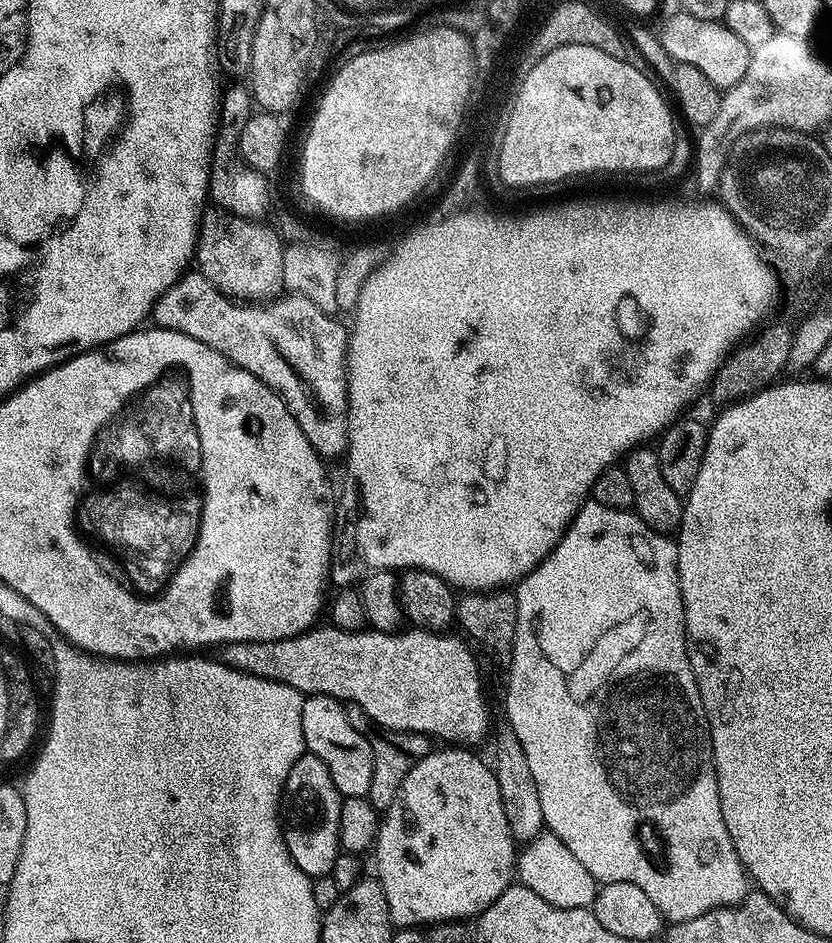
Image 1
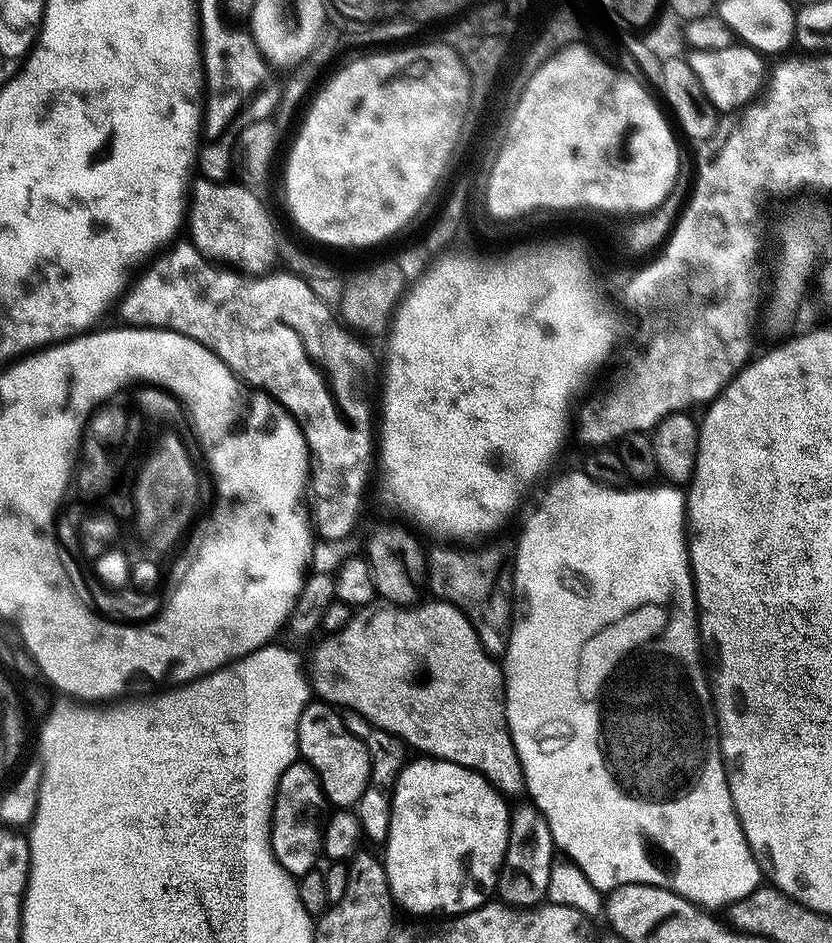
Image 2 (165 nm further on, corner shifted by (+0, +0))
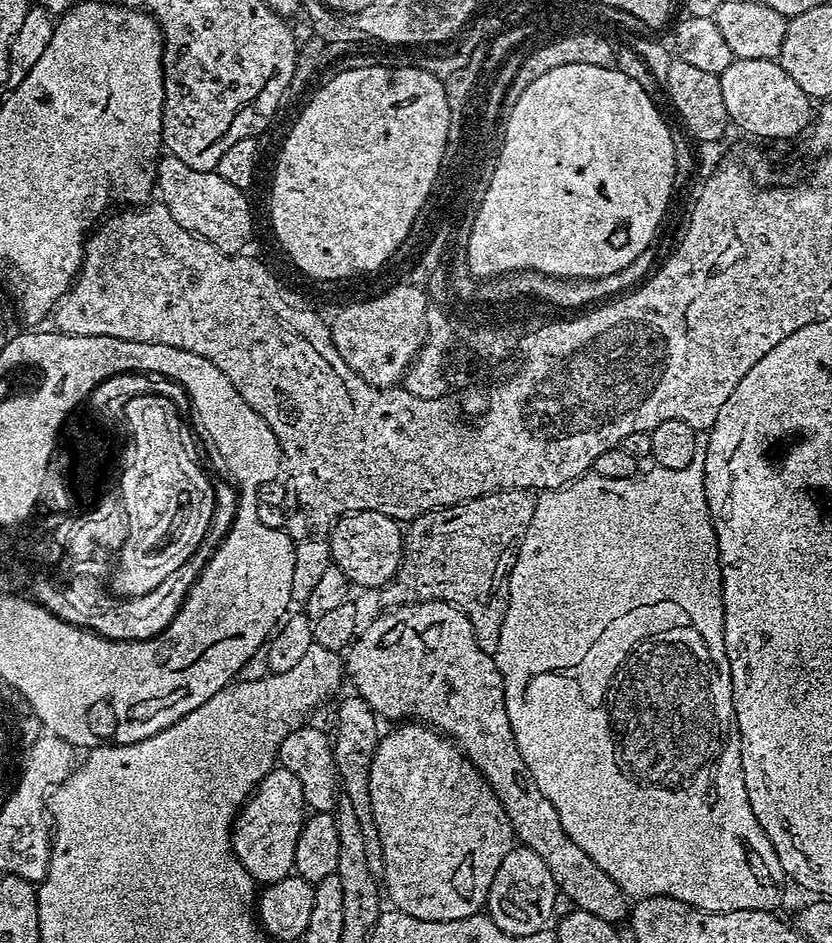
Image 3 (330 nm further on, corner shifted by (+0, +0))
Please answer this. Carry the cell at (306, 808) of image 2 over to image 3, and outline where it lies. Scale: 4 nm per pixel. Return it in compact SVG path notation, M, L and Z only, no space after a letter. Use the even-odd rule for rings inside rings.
M277 766L249 796L234 825L233 848L254 880L267 886L276 880L293 875L296 863L294 850L306 819L302 782L290 770Z

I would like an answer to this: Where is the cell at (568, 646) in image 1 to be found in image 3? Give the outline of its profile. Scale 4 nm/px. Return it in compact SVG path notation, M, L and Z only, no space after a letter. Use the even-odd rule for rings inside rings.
M697 458L682 470L666 470L653 467L652 472L637 475L630 480L618 478L602 478L595 474L582 476L571 484L555 490L548 490L536 501L534 518L530 518L530 530L526 530L526 538L520 542L516 554L516 564L510 574L510 602L506 610L506 622L502 622L502 638L498 642L498 650L494 653L496 665L504 679L504 697L506 698L506 714L510 718L510 730L514 730L514 742L518 742L518 750L522 750L522 758L526 758L526 766L530 766L530 774L534 774L534 782L542 786L542 794L554 802L554 810L558 810L558 818L562 818L562 826L566 834L614 882L629 898L645 896L669 896L678 898L695 908L707 912L733 912L734 910L762 910L767 912L775 909L780 900L780 891L786 885L786 877L782 870L782 862L778 862L778 854L774 854L774 846L770 838L758 826L758 818L754 818L754 810L750 810L750 798L746 798L746 782L742 778L742 754L740 753L740 735L736 732L736 715L732 701L732 679L730 678L730 662L726 658L724 645L724 607L722 606L722 586L720 585L720 559L712 519L708 513L706 490L704 489L704 461Z

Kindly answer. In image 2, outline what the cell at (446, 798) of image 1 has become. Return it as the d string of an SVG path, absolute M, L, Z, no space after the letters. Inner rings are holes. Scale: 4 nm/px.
M435 758L416 759L404 765L404 769L398 774L394 787L391 789L392 813L390 814L390 830L388 831L388 839L383 845L383 848L385 848L384 852L382 851L382 863L388 875L388 885L392 891L393 901L399 907L401 904L408 912L417 912L420 918L432 918L437 914L443 914L445 917L451 918L459 916L462 912L472 912L474 909L481 908L484 904L489 903L491 896L488 895L491 892L493 895L497 891L500 870L504 866L506 842L508 841L509 801L480 772L470 770L466 766L458 766L449 760L437 760Z

